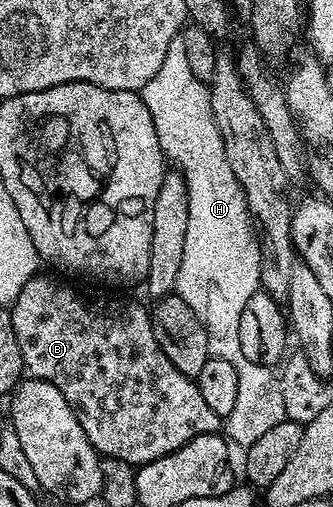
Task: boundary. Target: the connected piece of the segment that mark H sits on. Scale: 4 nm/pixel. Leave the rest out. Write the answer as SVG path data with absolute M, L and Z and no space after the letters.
M182 39L172 42L164 58L164 66L156 74L156 78L152 78L152 82L141 88L140 95L148 106L148 114L152 114L163 157L180 169L187 184L188 230L184 241L183 261L180 262L177 295L182 296L184 302L192 306L192 310L196 310L196 318L200 318L206 328L211 353L224 362L240 362L240 314L244 314L248 298L259 291L262 249L259 237L252 227L252 217L246 209L246 195L232 174L232 166L228 166L224 142L212 114L207 85L194 77L192 70L188 70L188 58L184 54Z

